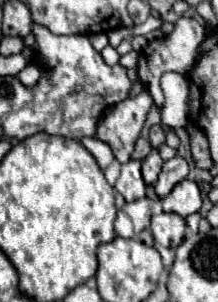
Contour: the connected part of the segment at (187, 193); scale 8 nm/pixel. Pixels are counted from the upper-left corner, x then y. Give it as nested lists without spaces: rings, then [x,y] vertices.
[[[180,181],[164,199],[162,199],[162,207],[164,211],[172,211],[178,213],[180,217],[188,217],[192,213],[196,213],[202,207],[202,197],[200,197],[200,189],[194,181]]]

